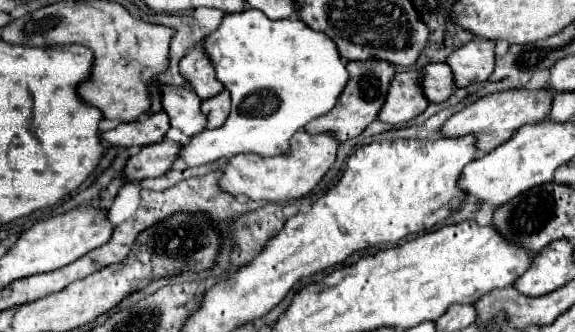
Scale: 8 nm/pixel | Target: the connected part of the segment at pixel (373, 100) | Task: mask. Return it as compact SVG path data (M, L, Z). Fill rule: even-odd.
M366 60L366 62L348 62L346 68L348 68L348 84L344 86L344 92L340 94L336 106L328 114L312 120L304 130L332 132L336 140L346 142L350 138L356 138L370 122L378 118L378 112L386 100L390 80L394 78L394 66L384 60Z

